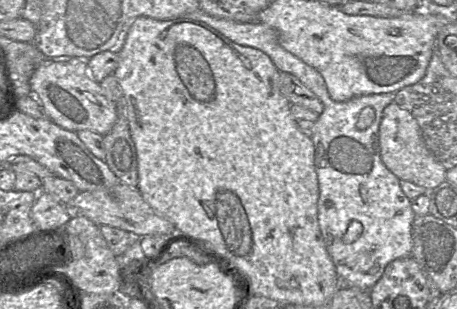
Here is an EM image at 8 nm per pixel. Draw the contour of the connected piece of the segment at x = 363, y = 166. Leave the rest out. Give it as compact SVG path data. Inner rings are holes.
M211 19L211 27L229 38L231 41L250 46L267 54L279 72L288 72L296 76L321 100L323 111L316 116L311 139L314 144L314 165L318 177L318 222L326 248L331 256L339 278L340 287L358 287L371 290L384 273L386 266L393 260L412 256L412 223L415 212L411 200L405 195L400 179L383 163L379 145L379 126L383 111L387 105L394 102L395 93L368 94L354 97L350 100L334 101L327 90L322 75L300 58L284 49L278 39L275 29L264 23L241 23L231 19ZM365 107L374 109L374 119L365 129L358 129L356 123L360 112Z

